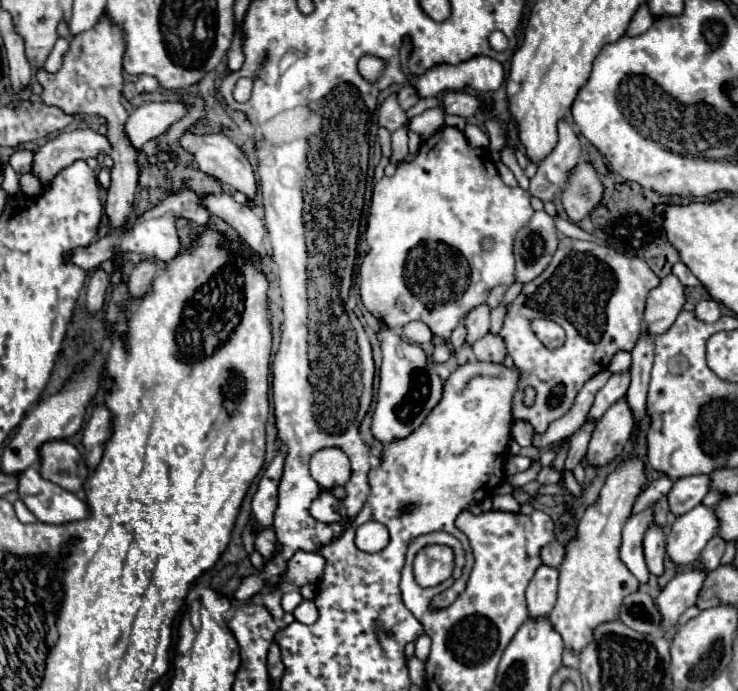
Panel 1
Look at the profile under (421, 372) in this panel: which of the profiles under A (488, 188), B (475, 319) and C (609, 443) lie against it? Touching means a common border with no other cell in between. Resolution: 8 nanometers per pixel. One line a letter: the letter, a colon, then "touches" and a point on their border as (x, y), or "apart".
A: touches (389, 327)
B: apart
C: apart

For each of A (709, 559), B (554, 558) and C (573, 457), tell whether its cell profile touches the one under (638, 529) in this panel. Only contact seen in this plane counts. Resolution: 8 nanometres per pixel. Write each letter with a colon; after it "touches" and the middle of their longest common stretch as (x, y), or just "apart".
A: apart
B: apart
C: apart

